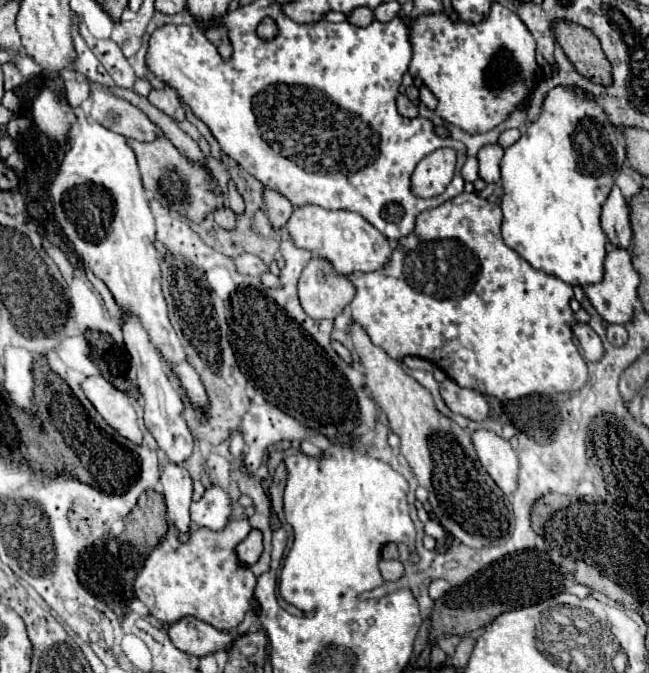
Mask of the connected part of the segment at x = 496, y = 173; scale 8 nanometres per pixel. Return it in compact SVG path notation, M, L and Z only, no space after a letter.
M486 145L478 153L478 169L480 177L486 183L498 183L500 181L500 161L502 161L504 149L500 145Z

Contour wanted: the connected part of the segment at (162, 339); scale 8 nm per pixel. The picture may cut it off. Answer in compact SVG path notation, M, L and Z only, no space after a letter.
M76 107L74 113L78 119L78 133L70 139L70 149L50 189L56 221L84 263L108 285L116 303L124 309L132 309L140 317L160 357L174 365L192 403L204 405L204 385L188 365L184 349L168 321L166 301L160 289L160 263L152 245L156 227L140 181L136 153L124 135L92 121L82 107Z

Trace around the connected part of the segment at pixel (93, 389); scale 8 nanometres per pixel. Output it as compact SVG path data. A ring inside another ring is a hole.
M102 375L88 377L82 383L82 389L86 391L86 397L96 407L96 411L112 429L116 429L122 437L130 439L136 445L142 443L142 431L136 421L136 411L126 393L118 391Z

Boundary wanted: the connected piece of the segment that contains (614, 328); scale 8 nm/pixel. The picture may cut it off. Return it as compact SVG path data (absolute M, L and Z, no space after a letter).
M608 325L606 327L606 339L612 345L624 345L624 341L628 339L628 333L626 333L624 325Z

